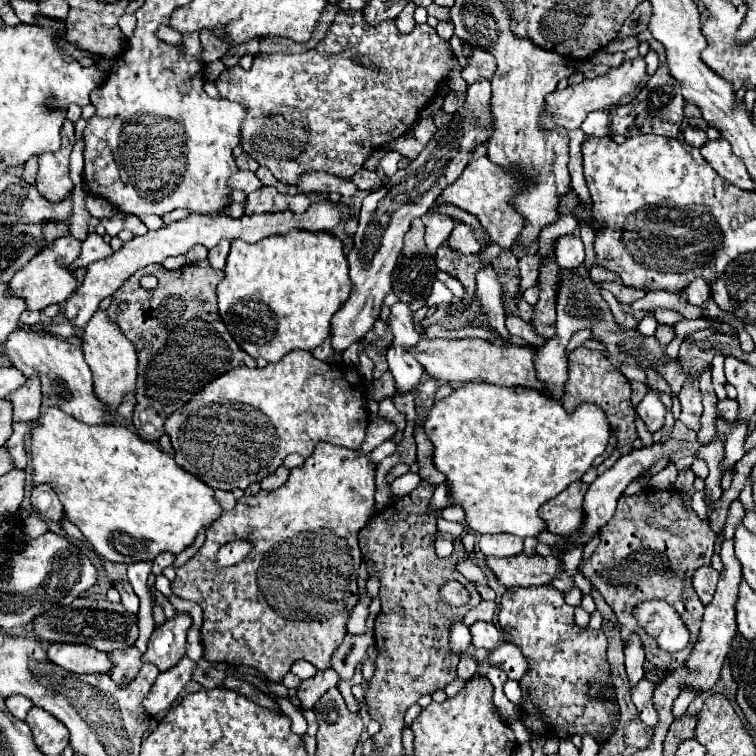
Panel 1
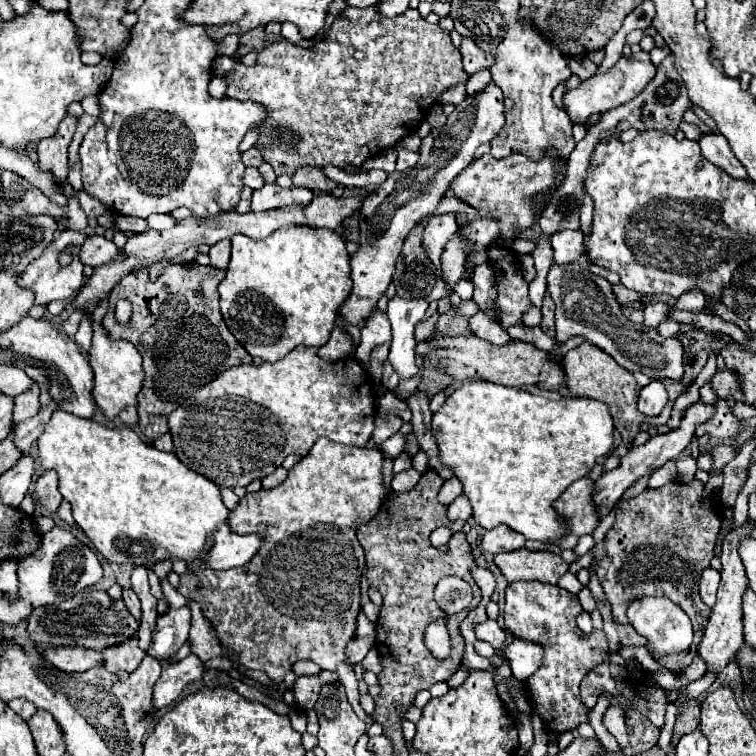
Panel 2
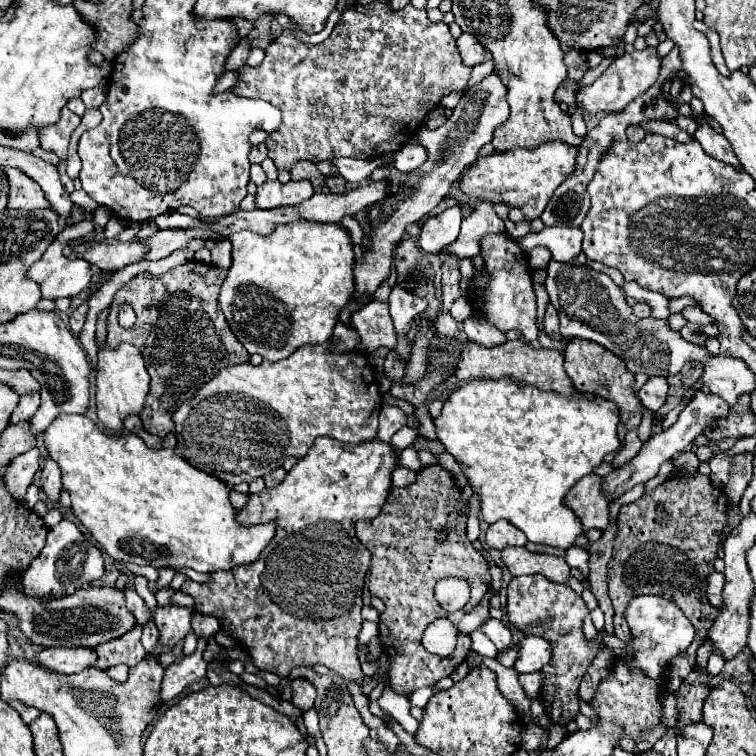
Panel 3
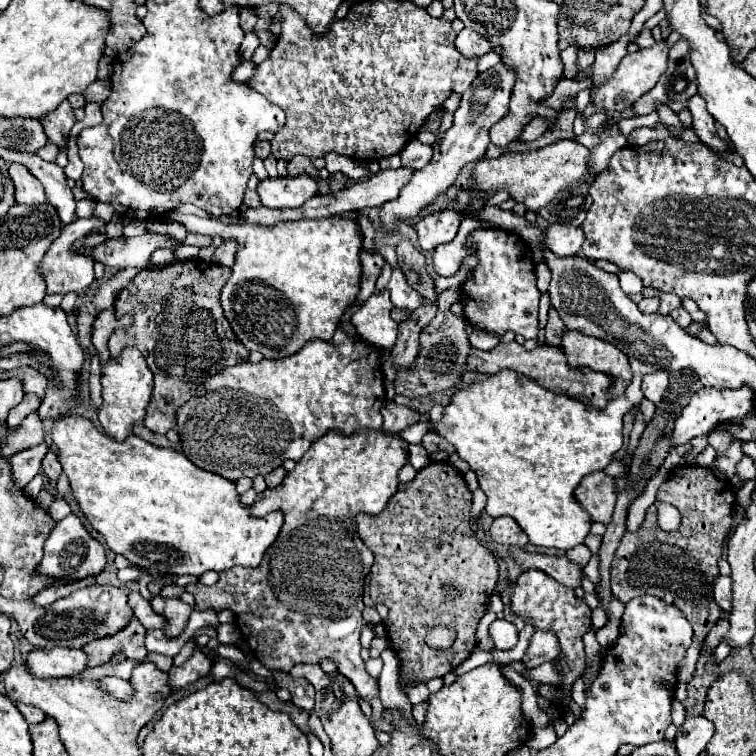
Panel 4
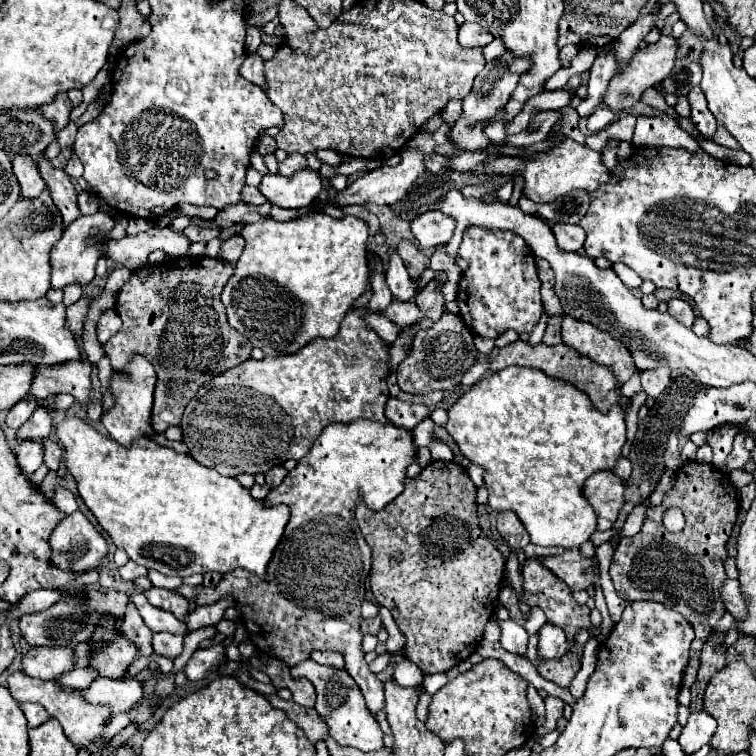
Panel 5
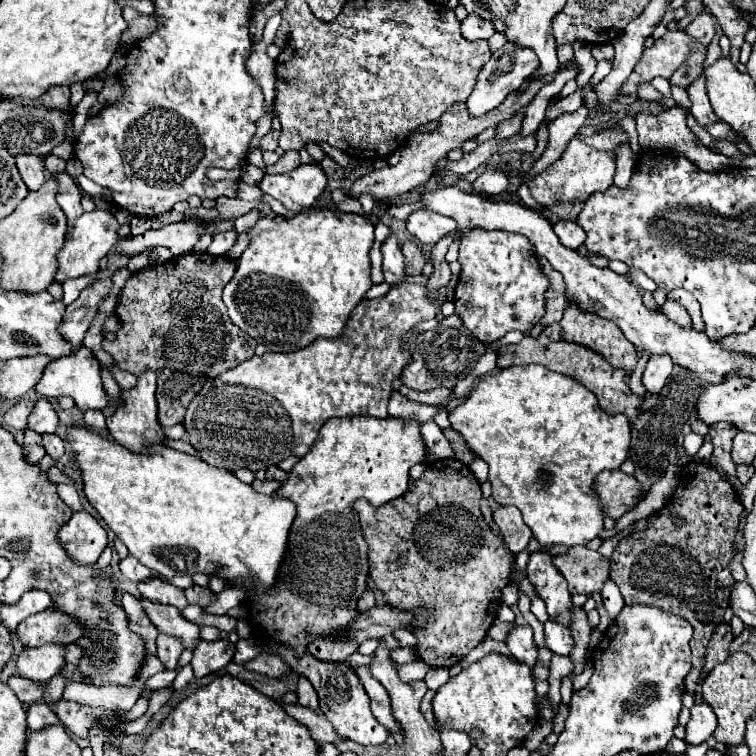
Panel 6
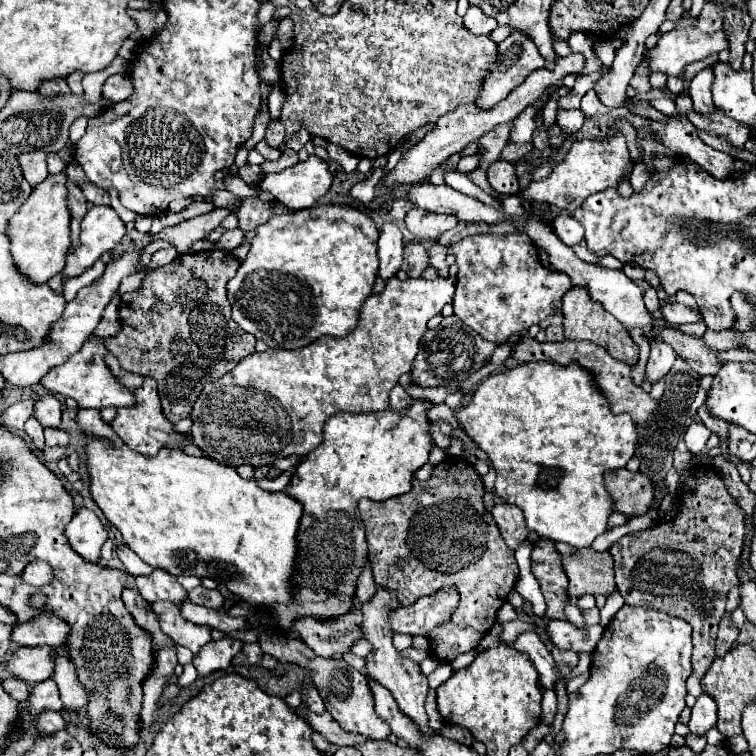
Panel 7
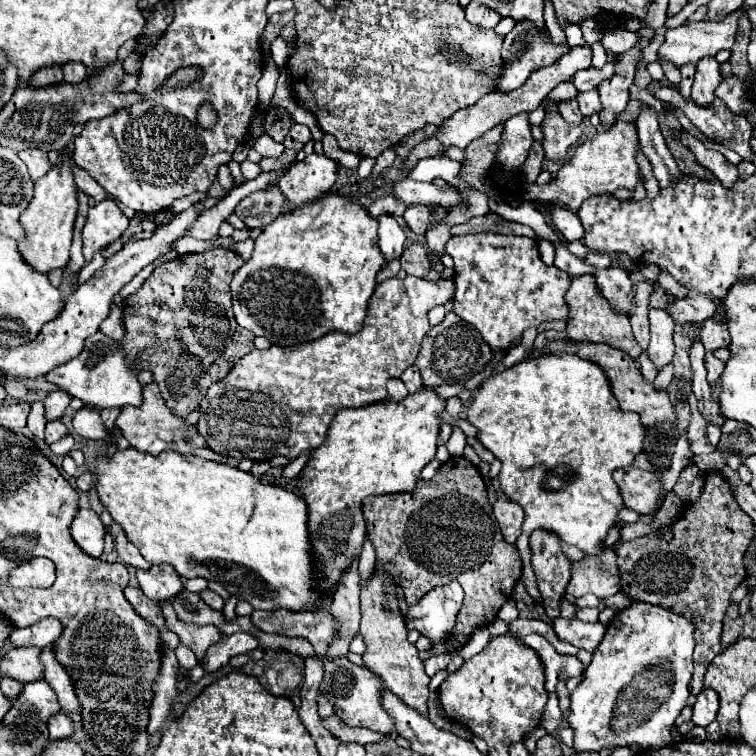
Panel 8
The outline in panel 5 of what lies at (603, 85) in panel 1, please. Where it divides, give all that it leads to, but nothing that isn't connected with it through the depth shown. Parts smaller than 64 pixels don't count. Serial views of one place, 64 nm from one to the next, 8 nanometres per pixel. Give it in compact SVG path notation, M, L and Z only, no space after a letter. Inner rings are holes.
M660 36L660 40L656 44L648 44L642 50L638 50L636 56L632 56L632 60L628 60L628 68L624 68L624 72L620 72L620 76L612 78L608 90L602 94L602 104L606 104L614 112L636 106L640 102L642 92L648 88L654 88L672 70L674 58L676 58L676 44L678 44L678 40L674 40L672 36Z

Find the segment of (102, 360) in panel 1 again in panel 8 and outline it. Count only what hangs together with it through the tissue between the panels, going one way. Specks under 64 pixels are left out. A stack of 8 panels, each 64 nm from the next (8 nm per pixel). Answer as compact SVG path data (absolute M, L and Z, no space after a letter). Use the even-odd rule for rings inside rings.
M156 382L146 384L142 388L142 392L144 392L142 404L138 408L124 406L120 410L120 416L114 422L114 426L122 432L122 436L130 442L132 448L136 448L140 452L146 452L146 454L152 454L152 456L158 456L164 448L178 450L180 454L192 454L196 448L204 448L204 438L198 434L196 426L188 426L182 418L174 416L166 408L166 404L164 404L164 400L158 392Z

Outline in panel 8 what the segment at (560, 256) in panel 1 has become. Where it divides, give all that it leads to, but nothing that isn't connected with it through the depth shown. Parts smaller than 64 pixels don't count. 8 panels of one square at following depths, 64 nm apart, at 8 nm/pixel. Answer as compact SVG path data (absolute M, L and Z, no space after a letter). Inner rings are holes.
M560 206L552 208L552 224L566 242L574 242L584 236L584 228L582 228L578 216L574 212L570 212L568 208L560 208Z

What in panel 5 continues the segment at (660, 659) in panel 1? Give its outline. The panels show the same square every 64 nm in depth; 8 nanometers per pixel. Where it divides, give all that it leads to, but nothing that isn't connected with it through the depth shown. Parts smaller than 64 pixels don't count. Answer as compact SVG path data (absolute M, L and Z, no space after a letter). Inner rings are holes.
M686 462L676 470L672 490L668 490L664 494L662 504L648 508L642 530L632 538L622 538L616 552L614 552L614 558L612 558L610 576L612 576L612 582L614 582L614 588L616 588L618 596L622 600L634 602L634 600L642 600L642 598L652 598L656 602L662 602L662 604L678 610L692 624L692 628L696 632L696 638L694 638L692 648L690 648L688 668L684 670L684 680L682 682L686 686L692 686L694 680L696 680L700 650L702 650L704 642L708 640L708 636L712 632L712 622L718 622L726 612L724 602L720 598L720 586L726 582L726 572L724 572L722 564L728 558L726 556L726 542L728 542L730 532L734 528L736 514L738 514L738 496L736 496L736 488L732 486L732 482L710 464ZM670 506L678 506L684 512L686 526L684 526L682 532L670 534L662 526L662 514Z

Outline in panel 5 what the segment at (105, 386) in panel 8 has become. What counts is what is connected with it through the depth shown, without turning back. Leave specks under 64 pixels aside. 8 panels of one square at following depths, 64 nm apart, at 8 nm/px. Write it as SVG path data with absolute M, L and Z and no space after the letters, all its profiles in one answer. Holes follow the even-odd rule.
M88 360L66 362L58 368L36 368L30 394L44 400L50 394L72 394L78 402L90 402L90 372L92 364Z

